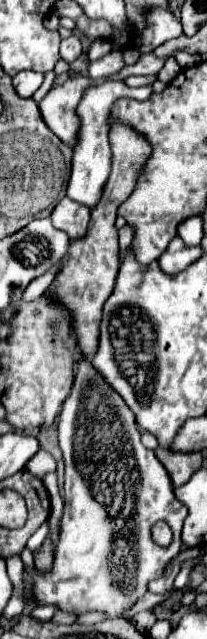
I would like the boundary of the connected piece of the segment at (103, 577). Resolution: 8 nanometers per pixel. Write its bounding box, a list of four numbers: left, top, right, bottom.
[23,357,187,619]

